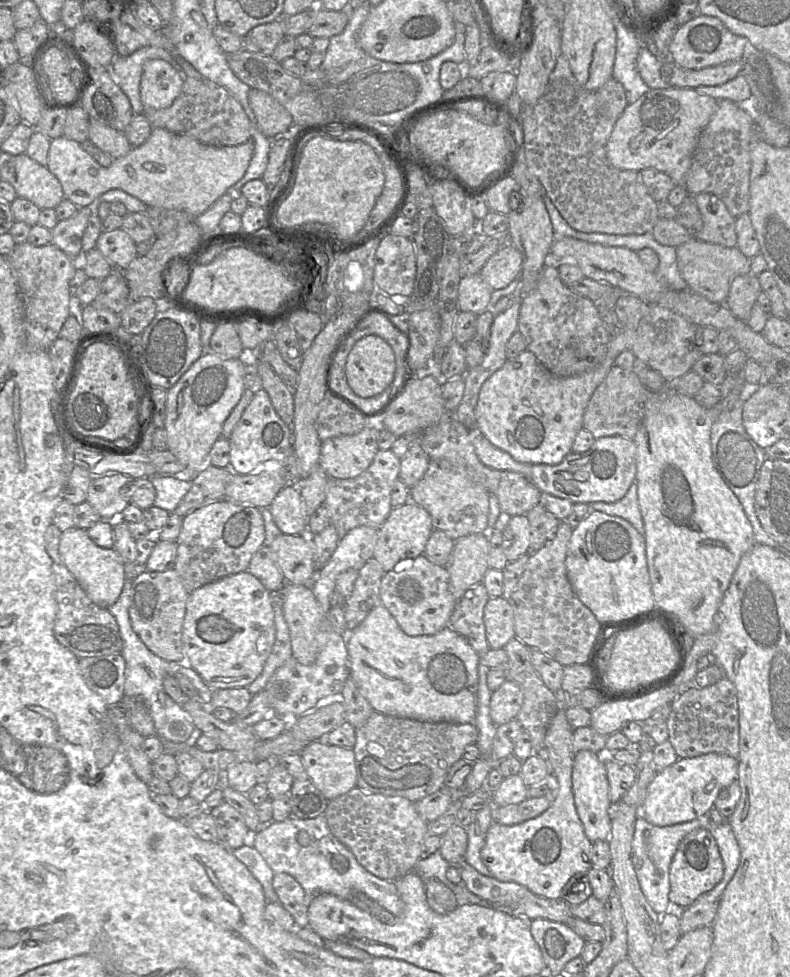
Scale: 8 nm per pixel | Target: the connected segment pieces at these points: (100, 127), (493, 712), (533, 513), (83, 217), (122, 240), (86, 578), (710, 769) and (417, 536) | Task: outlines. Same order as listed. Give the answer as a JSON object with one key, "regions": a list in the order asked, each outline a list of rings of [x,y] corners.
{"regions":[[[[95,119],[89,120],[89,140],[114,159],[125,156],[132,148],[124,132],[111,129]]],[[[506,680],[495,690],[490,699],[490,717],[500,726],[516,719],[523,704],[523,693],[513,681]]],[[[541,504],[533,507],[526,516],[530,524],[530,547],[527,554],[531,555],[554,538],[562,521]]],[[[93,207],[79,208],[76,214],[61,220],[51,230],[51,244],[75,260],[82,258],[82,237]]],[[[123,230],[102,232],[97,239],[96,249],[114,266],[125,269],[137,257],[134,240]]],[[[74,526],[61,533],[59,553],[67,569],[95,604],[108,608],[118,600],[125,574],[124,562],[114,548],[97,546],[85,529]]],[[[718,753],[691,758],[679,758],[675,763],[655,773],[647,787],[640,815],[655,826],[670,826],[704,816],[723,789],[737,781],[738,759]]],[[[409,500],[399,507],[392,508],[386,520],[378,528],[373,558],[379,562],[384,572],[389,572],[405,560],[413,560],[424,555],[427,541],[433,531],[430,514],[423,507]]]]}

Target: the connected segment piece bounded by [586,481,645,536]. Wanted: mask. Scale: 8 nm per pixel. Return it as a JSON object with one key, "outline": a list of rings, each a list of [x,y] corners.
{"outline":[[[636,481],[632,483],[626,495],[618,502],[615,503],[594,502],[586,504],[590,505],[590,511],[601,511],[603,513],[606,513],[607,515],[618,516],[627,520],[642,536],[645,536],[644,522],[638,503],[638,485]]]}

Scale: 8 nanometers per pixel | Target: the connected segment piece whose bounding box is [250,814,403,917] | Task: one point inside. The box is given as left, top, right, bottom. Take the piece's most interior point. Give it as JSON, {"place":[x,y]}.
{"place":[303,848]}

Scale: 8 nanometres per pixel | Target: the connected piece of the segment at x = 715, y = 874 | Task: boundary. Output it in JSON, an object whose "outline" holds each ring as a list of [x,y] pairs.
{"outline":[[[704,828],[691,831],[680,841],[670,864],[669,902],[687,908],[701,894],[713,889],[721,881],[723,874],[723,861],[711,833]]]}

